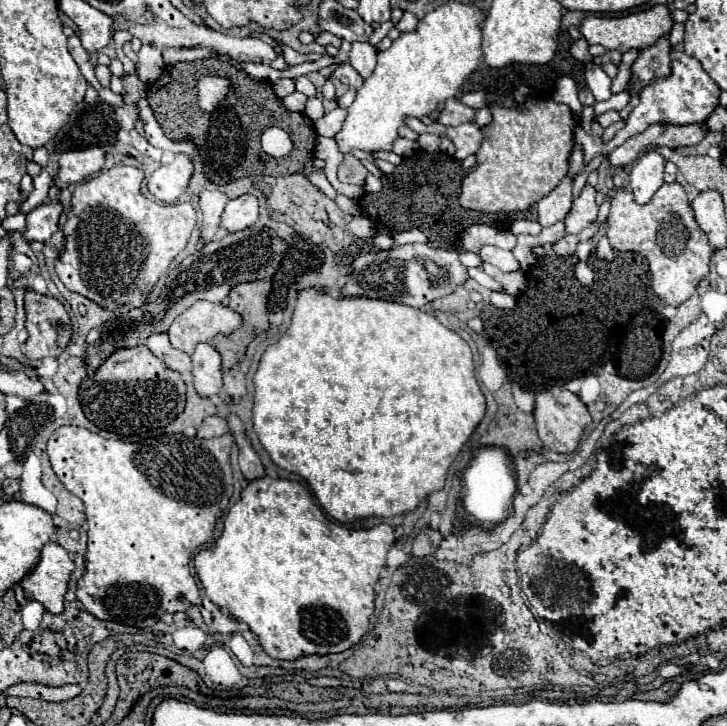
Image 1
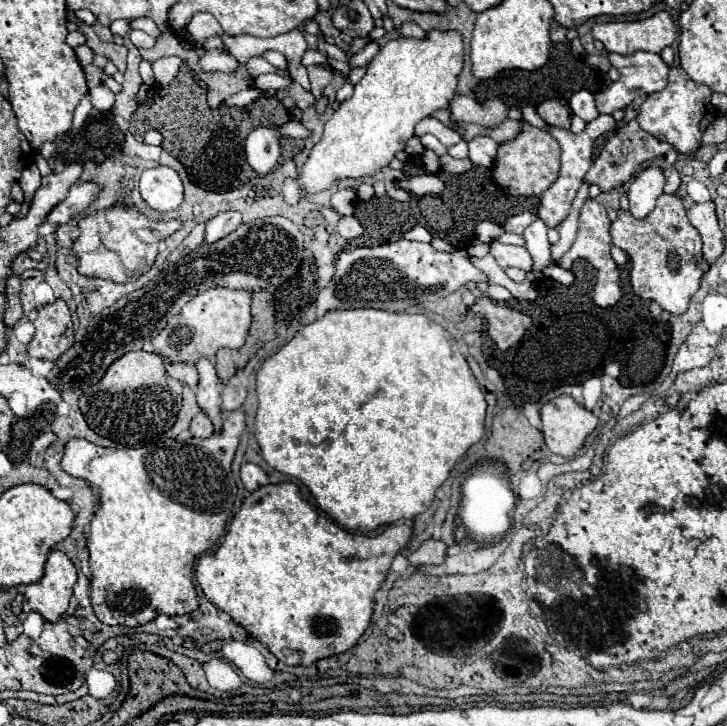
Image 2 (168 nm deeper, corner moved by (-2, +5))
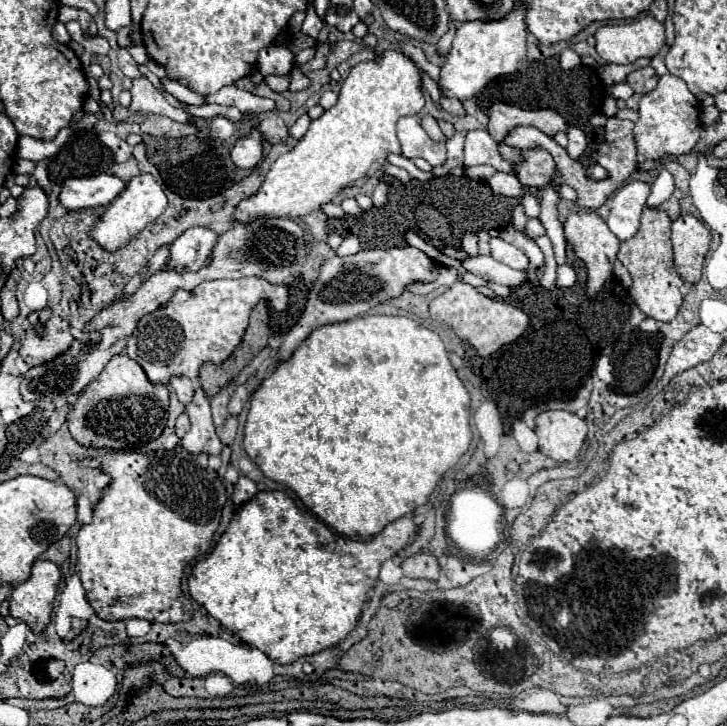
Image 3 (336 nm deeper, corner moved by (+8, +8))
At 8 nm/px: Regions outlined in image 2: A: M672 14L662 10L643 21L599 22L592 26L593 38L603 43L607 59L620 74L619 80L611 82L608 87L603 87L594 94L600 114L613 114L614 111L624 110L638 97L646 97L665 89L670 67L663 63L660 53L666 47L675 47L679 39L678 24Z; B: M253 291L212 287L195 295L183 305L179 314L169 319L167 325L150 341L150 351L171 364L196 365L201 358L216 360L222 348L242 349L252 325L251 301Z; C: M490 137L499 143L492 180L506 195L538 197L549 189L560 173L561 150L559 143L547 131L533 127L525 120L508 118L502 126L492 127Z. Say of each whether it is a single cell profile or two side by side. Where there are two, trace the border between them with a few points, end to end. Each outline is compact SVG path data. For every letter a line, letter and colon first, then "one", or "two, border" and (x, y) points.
A: two, border (606, 54), (609, 52), (630, 54), (639, 50), (659, 54)
B: one
C: two, border (522, 120), (521, 130), (511, 140), (499, 144)

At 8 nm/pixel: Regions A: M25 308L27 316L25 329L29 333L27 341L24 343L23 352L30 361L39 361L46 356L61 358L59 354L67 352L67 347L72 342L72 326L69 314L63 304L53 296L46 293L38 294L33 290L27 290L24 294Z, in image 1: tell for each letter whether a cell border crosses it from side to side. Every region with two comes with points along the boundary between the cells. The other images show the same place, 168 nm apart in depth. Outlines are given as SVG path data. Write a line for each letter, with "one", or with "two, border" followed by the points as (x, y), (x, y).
A: one

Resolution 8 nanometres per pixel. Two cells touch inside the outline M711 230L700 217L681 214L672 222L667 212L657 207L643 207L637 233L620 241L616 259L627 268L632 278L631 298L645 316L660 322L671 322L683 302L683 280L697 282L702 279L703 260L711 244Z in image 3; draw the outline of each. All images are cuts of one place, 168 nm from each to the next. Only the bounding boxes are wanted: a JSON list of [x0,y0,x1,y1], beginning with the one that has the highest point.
[[616,207,683,322],[671,214,711,282]]

